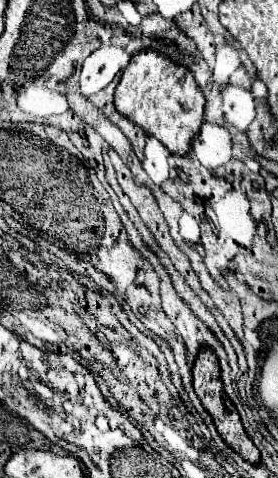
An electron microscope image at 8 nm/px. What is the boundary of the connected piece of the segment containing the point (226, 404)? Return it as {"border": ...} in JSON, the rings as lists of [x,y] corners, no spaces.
{"border":[[[202,346],[202,350],[198,352],[196,360],[194,360],[194,366],[192,366],[192,384],[194,384],[194,392],[196,396],[200,398],[202,406],[208,410],[208,414],[212,416],[220,436],[224,438],[224,442],[236,450],[238,454],[242,454],[242,458],[250,460],[250,462],[260,462],[260,452],[258,448],[254,446],[254,442],[248,438],[248,434],[244,432],[242,428],[242,422],[240,422],[240,414],[236,410],[236,406],[232,404],[232,400],[226,396],[224,392],[224,386],[222,386],[222,380],[220,380],[220,364],[218,364],[218,358],[216,354],[212,352],[210,346]]]}

